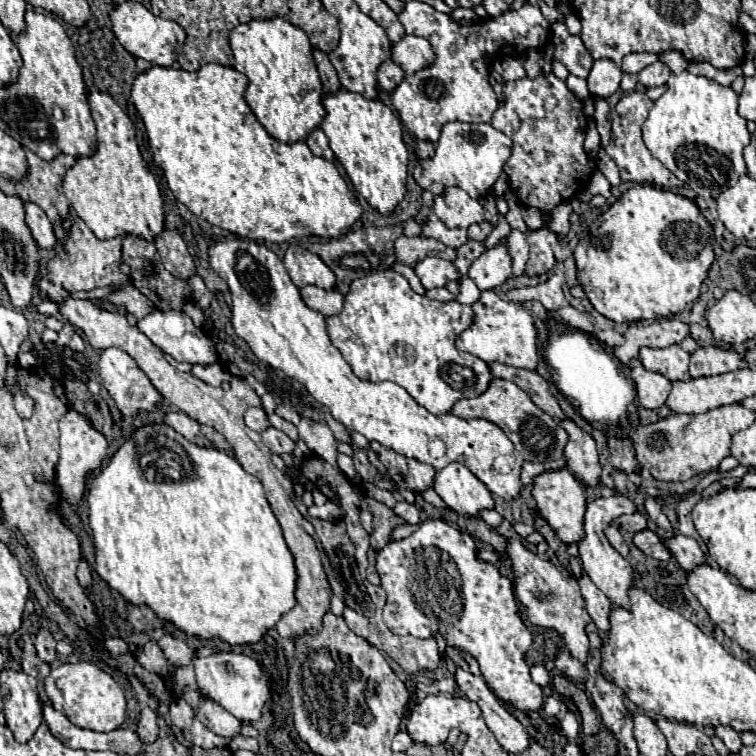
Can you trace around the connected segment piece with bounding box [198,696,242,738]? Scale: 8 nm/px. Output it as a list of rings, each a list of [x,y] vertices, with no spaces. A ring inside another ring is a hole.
[[[200,696],[200,708],[198,708],[198,720],[208,726],[214,734],[224,738],[234,738],[240,732],[242,722],[222,710],[216,702],[206,702],[206,698]]]

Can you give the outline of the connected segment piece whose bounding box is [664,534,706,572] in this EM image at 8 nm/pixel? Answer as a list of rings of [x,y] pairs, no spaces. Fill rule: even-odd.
[[[678,534],[678,536],[670,538],[670,540],[666,540],[664,544],[668,546],[668,550],[674,554],[674,558],[680,562],[680,566],[686,572],[692,572],[694,568],[698,568],[700,564],[706,562],[704,552],[702,552],[702,548],[698,546],[698,542],[694,538]]]

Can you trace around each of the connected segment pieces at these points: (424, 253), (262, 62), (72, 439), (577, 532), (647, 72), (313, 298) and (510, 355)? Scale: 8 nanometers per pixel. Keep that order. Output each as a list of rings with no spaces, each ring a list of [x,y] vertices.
[[[400,236],[394,242],[394,250],[396,250],[396,260],[410,268],[414,268],[418,262],[422,262],[428,256],[454,260],[454,254],[456,254],[456,250],[450,250],[446,244],[432,238],[424,238],[424,236],[416,236],[416,238]]]
[[[272,18],[272,20],[252,20],[248,24],[240,24],[230,32],[230,46],[234,52],[234,68],[242,74],[248,76],[248,88],[246,88],[246,102],[256,114],[258,122],[266,128],[270,136],[274,136],[278,142],[300,142],[310,136],[314,128],[318,128],[326,116],[326,110],[322,106],[324,90],[322,82],[314,64],[312,56],[312,46],[308,42],[308,36],[292,26],[290,22],[282,18]]]
[[[72,408],[60,418],[58,426],[60,426],[60,460],[56,464],[54,484],[60,492],[60,496],[68,504],[78,504],[86,490],[86,476],[92,470],[96,470],[108,456],[108,440],[104,438],[104,434],[100,434],[98,430],[92,428],[90,420],[84,414],[80,414]]]
[[[568,468],[556,470],[556,472],[544,472],[542,476],[534,478],[532,496],[538,502],[540,516],[552,526],[556,536],[564,544],[578,544],[584,538],[584,512],[586,512],[586,500],[580,488],[580,482],[570,474]]]
[[[654,62],[650,66],[646,66],[644,70],[640,70],[638,74],[638,82],[644,86],[644,88],[652,88],[652,86],[662,86],[668,82],[668,76],[670,76],[670,70],[666,64],[662,62]]]
[[[302,286],[300,296],[308,308],[320,312],[322,316],[334,316],[342,312],[344,296],[338,290],[322,290],[318,286]]]
[[[494,290],[482,292],[480,300],[472,304],[474,310],[474,322],[468,330],[464,330],[456,338],[456,348],[468,354],[478,356],[486,364],[502,362],[506,366],[524,368],[524,370],[536,370],[538,364],[538,350],[536,350],[536,328],[532,316],[520,306],[514,304]]]

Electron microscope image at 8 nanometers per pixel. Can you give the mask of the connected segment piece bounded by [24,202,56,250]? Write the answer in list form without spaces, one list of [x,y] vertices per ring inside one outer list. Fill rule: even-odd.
[[[30,202],[24,204],[24,208],[26,208],[26,224],[30,226],[32,236],[38,242],[38,246],[44,250],[54,250],[56,234],[52,230],[52,222],[48,220],[48,216],[42,212],[40,206],[34,206]]]

